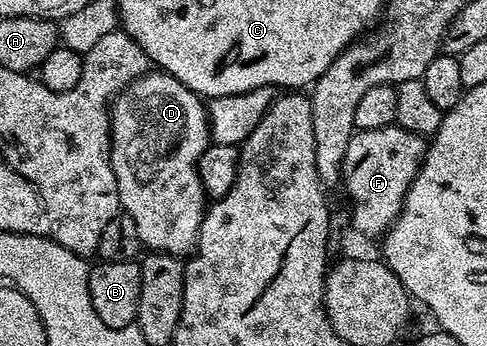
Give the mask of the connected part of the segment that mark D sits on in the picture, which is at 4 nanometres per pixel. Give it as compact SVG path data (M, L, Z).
M150 70L137 80L132 80L122 92L118 92L113 97L113 103L109 105L109 161L111 170L115 174L115 182L119 186L119 198L124 215L131 217L135 222L135 226L139 230L139 238L146 249L166 252L182 258L188 257L196 249L197 235L207 207L207 193L197 173L197 160L208 150L210 143L209 114L202 97L196 96L190 88L183 86L183 82L179 82L174 76L168 76L160 70Z

